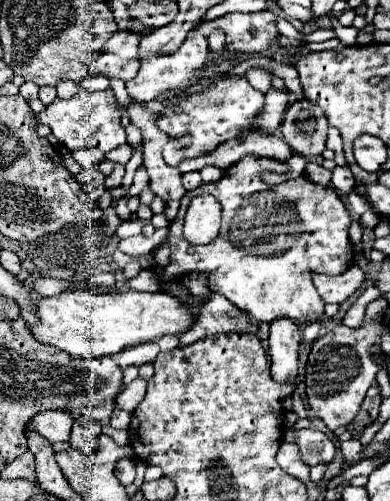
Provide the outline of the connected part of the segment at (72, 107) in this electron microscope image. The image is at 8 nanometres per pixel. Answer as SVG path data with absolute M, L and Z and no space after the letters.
M80 90L72 98L56 98L50 102L42 112L36 114L38 124L50 126L52 134L68 148L68 150L80 150L80 148L90 148L98 146L102 152L108 152L120 144L126 144L126 132L120 126L120 112L118 112L118 102L112 90L104 92L88 92Z

